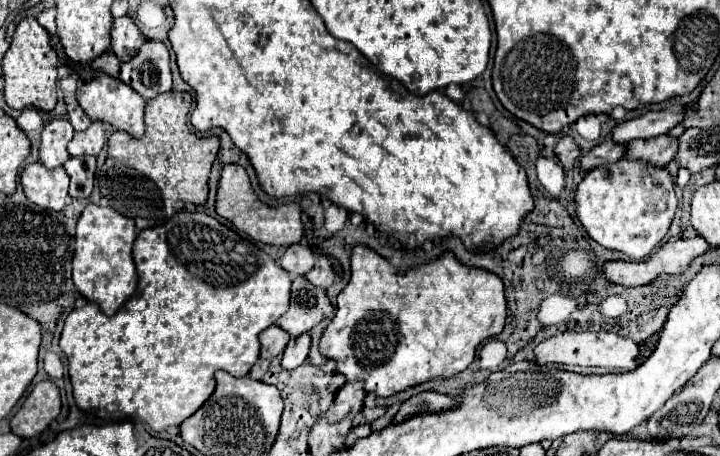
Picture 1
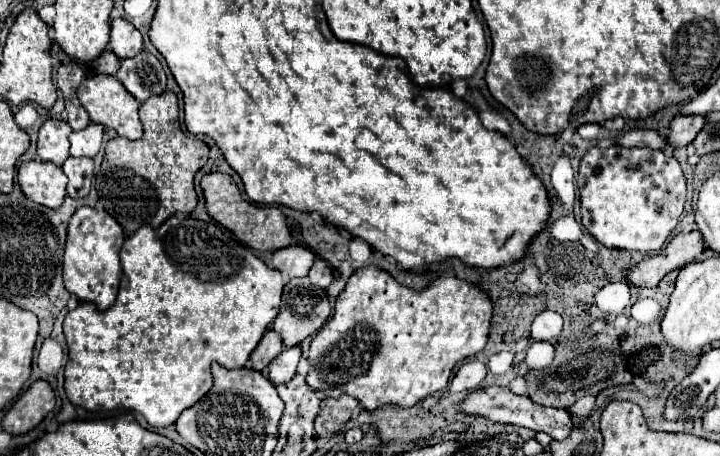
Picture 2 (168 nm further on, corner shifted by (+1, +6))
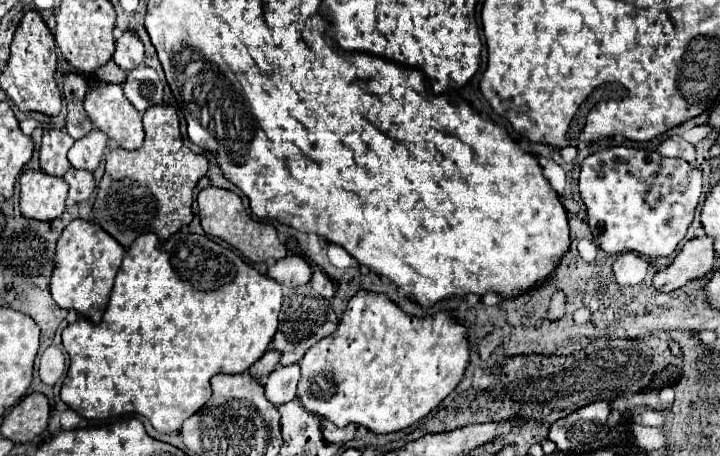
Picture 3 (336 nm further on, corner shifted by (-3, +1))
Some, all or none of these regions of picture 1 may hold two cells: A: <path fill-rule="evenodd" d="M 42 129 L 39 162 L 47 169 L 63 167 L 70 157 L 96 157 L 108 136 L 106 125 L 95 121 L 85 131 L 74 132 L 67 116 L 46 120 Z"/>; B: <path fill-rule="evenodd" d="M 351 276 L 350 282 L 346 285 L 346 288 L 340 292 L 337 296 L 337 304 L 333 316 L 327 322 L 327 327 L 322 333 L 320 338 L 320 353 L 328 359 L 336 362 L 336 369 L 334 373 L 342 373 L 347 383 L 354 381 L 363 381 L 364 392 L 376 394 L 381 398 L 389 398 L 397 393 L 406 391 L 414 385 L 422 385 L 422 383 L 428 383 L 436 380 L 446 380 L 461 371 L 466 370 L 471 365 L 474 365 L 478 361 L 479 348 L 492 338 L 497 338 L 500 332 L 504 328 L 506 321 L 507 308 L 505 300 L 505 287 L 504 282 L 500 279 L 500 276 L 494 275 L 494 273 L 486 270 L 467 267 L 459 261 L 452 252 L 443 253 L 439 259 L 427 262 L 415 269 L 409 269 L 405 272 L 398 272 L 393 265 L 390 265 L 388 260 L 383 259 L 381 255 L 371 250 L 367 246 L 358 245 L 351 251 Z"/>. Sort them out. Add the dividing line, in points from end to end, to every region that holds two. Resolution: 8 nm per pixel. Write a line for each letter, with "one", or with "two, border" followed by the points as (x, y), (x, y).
A: two, border (75, 132), (66, 145), (66, 149), (71, 155)
B: one

